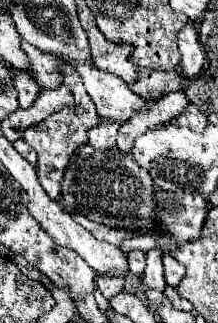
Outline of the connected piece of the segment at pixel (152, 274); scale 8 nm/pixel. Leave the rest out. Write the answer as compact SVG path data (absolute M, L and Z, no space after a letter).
M153 249L147 253L147 267L145 267L145 273L141 277L143 285L145 287L151 287L151 289L161 289L165 291L167 283L163 279L163 265L161 265L161 251Z

